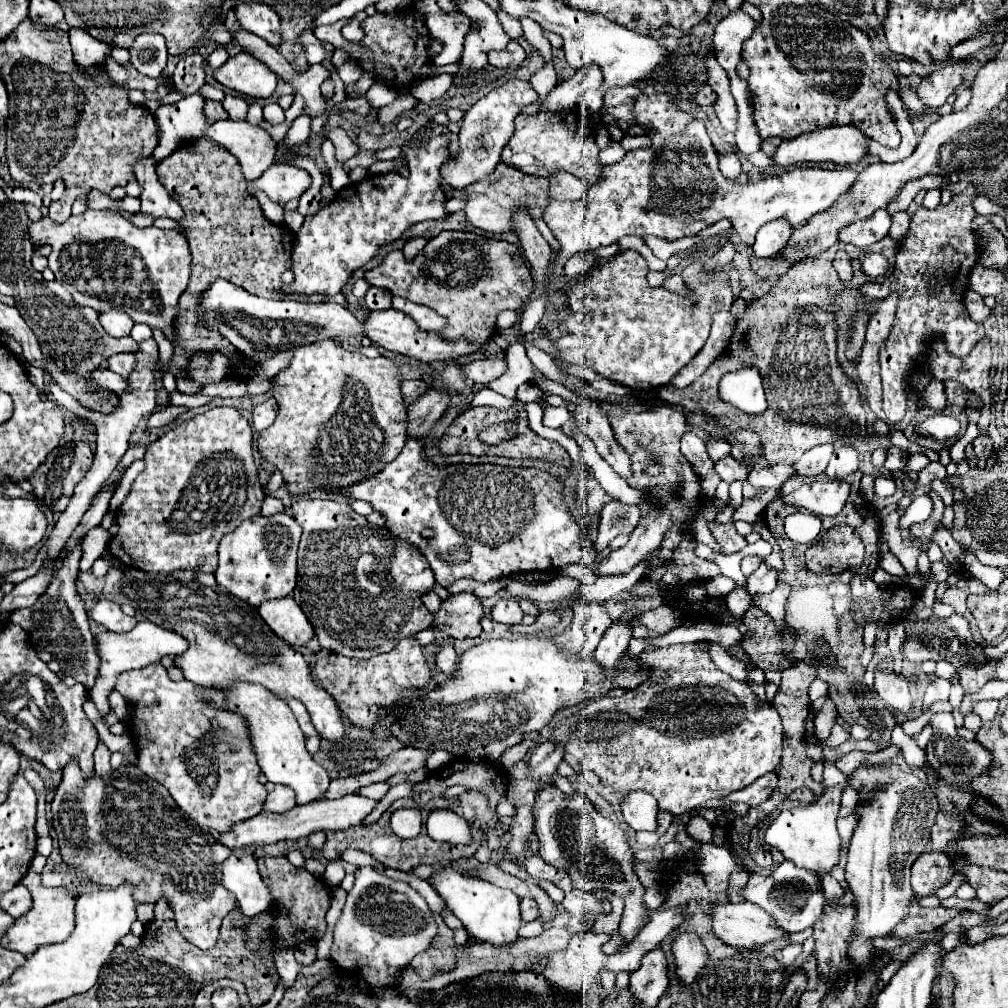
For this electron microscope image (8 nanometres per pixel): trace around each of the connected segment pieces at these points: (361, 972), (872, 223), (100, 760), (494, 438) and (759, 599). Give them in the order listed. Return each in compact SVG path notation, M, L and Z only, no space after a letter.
M372 866L356 870L356 884L348 892L346 906L334 926L330 960L336 972L348 976L354 986L368 996L382 996L396 986L396 974L404 970L416 954L428 950L438 934L438 924L426 900L402 880L392 880Z
M876 210L870 218L846 226L840 232L840 242L852 244L856 248L868 248L880 242L888 234L888 228L890 228L890 214L886 210Z
M100 742L98 744L98 748L96 748L96 752L94 752L94 762L96 762L96 774L100 774L100 776L104 776L104 774L108 774L110 772L110 750L108 750L108 746L104 744L104 742Z
M494 424L494 426L486 428L480 434L480 440L484 440L486 444L498 444L502 440L512 438L512 434L514 434L514 428L512 426L508 426L508 424Z
M778 582L778 588L770 594L752 594L752 600L750 600L750 606L758 606L758 610L766 612L772 616L774 624L778 628L786 626L786 600L788 600L788 594L790 594L790 586L784 584L784 582Z

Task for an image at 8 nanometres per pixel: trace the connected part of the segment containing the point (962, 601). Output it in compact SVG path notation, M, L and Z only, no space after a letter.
M954 584L954 586L950 586L950 588L944 592L942 602L944 602L944 604L954 606L954 610L956 610L958 614L962 614L962 616L966 616L966 618L968 618L966 598L968 598L968 592L966 592L966 590L962 590L960 586L956 586L956 584Z

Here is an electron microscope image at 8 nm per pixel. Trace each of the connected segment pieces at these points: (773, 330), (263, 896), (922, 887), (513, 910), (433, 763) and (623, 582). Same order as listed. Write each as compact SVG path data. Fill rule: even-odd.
M838 246L822 252L816 262L802 260L794 264L768 294L746 308L736 322L728 350L714 360L704 376L682 390L666 384L656 390L656 396L682 412L700 412L714 418L716 431L713 437L725 438L738 429L754 430L764 442L764 458L770 464L792 464L818 444L834 444L840 442L840 436L848 434L868 434L870 424L864 406L858 404L858 388L842 374L836 360L834 312L824 310L826 302L832 302L838 292L838 276L832 266L836 250ZM744 364L756 364L762 372L768 396L764 414L746 414L720 400L718 382L726 374L726 366ZM818 434L820 442L816 442Z
M232 852L230 858L224 862L220 884L236 894L238 908L244 916L256 916L260 912L266 912L268 904L272 904L272 894L268 892L268 886L262 880L256 860L252 856L238 858L236 852Z
M924 852L912 864L912 890L922 898L948 884L954 876L954 866L942 852Z
M452 866L444 868L442 872L432 874L432 888L436 888L436 892L444 898L444 902L448 904L452 914L464 922L468 934L474 940L490 942L496 946L504 946L504 944L518 940L520 898L512 890L504 890L486 880L460 874Z
M434 750L434 752L430 752L428 758L426 758L426 768L428 768L428 770L436 770L436 768L440 768L440 766L452 762L452 760L454 760L454 756L446 756L444 750Z
M648 560L640 562L640 566L626 576L600 576L592 586L584 584L582 594L584 594L584 598L588 598L592 602L606 602L612 596L632 588L642 578L642 572L644 572L646 566L648 566Z

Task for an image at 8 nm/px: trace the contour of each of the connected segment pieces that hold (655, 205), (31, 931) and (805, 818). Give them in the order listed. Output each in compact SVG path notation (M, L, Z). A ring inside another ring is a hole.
M642 94L634 98L632 112L638 124L648 124L656 130L654 146L630 150L618 164L604 166L600 182L588 186L586 204L550 200L544 210L544 220L562 246L552 262L552 280L562 274L564 262L572 254L608 246L630 234L678 240L728 218L742 242L754 244L758 228L768 220L786 218L792 226L800 226L810 216L828 210L858 176L850 168L822 170L798 166L760 182L736 184L720 174L718 156L704 124L680 112L674 96Z
M24 876L22 882L30 890L32 908L28 910L28 914L24 914L24 916L14 920L12 928L8 928L8 932L2 936L2 944L8 950L16 950L16 952L20 952L24 956L30 956L40 946L64 942L72 934L72 930L74 930L74 904L76 904L76 898L70 896L64 888L46 888L46 886L42 886L38 876L28 876L28 878Z
M838 786L826 788L824 796L814 806L794 808L794 812L782 812L772 822L772 826L766 830L766 836L764 836L766 844L770 848L782 852L782 856L792 860L798 868L804 868L818 878L832 872L832 868L840 860L840 836L838 836L838 830L836 830L840 796L842 796L842 790Z

